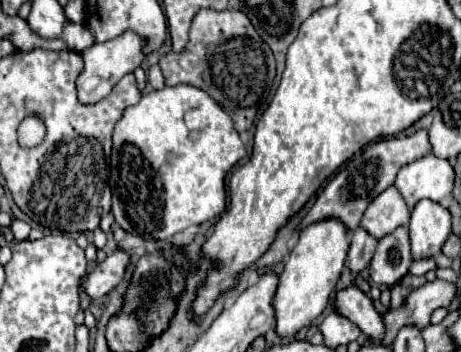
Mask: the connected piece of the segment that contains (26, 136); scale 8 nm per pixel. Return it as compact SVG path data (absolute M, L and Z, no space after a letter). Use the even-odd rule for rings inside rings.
M27 116L21 126L19 126L19 144L23 148L31 148L31 146L37 146L45 136L45 128L43 128L43 122L35 116Z

